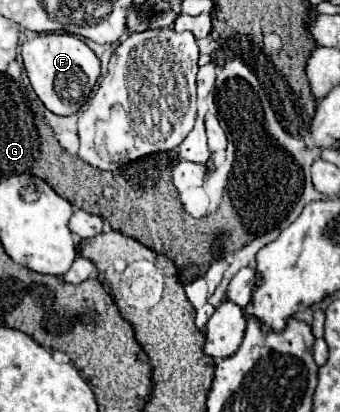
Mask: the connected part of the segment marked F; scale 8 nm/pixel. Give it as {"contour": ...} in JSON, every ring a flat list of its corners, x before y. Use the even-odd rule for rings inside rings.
{"contour":[[39,33,21,45,21,57,33,91,43,105,55,115,73,115,89,99,89,93,99,77,97,55,75,35]]}

